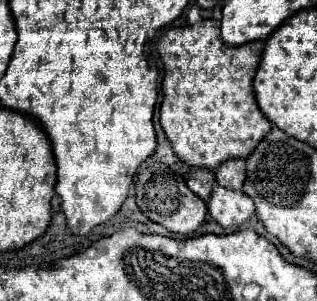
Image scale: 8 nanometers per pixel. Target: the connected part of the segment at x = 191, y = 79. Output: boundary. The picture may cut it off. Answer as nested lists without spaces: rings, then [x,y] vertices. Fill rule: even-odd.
[[[220,21],[218,25],[194,25],[184,29],[170,29],[158,43],[158,53],[164,61],[164,99],[160,105],[160,123],[172,143],[174,153],[192,167],[216,171],[228,159],[246,159],[256,145],[272,129],[272,123],[262,115],[254,97],[254,75],[262,59],[264,41],[252,41],[240,47],[222,45]]]

